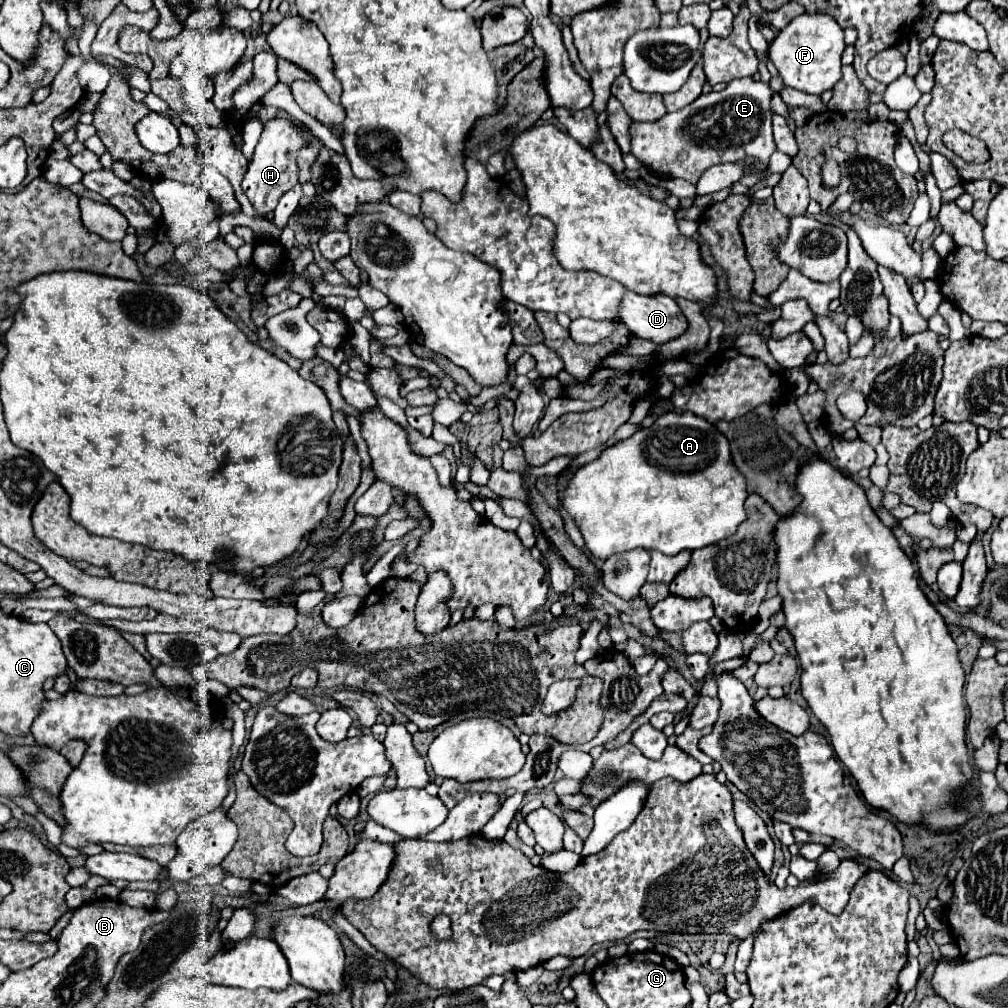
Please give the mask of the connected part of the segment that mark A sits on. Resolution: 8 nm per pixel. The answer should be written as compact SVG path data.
M666 412L652 428L638 430L628 440L604 450L598 460L582 466L564 490L564 508L576 520L586 548L596 558L606 560L616 552L634 548L676 556L682 550L692 552L730 538L748 518L744 510L746 498L746 480L732 462L728 438L692 412Z

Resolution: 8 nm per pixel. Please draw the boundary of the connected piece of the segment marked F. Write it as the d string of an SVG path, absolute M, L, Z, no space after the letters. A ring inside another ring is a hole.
M800 14L784 30L780 30L776 40L768 48L768 54L786 86L820 96L824 90L830 90L842 78L840 58L844 48L846 44L842 38L842 28L832 16Z

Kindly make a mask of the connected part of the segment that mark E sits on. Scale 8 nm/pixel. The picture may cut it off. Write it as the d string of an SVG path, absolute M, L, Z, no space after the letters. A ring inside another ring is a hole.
M752 78L734 80L722 92L702 94L700 98L696 98L686 108L672 112L672 114L666 114L664 118L660 118L660 122L654 122L654 124L634 122L630 126L632 154L644 166L648 166L660 174L670 176L670 178L682 178L682 180L688 180L692 184L696 184L700 180L702 172L714 164L738 162L740 158L746 158L746 156L754 156L754 158L768 162L770 154L776 150L774 138L772 138L772 114L774 112L772 112L770 100L772 100L772 88L768 82L762 82L762 80L756 82Z

